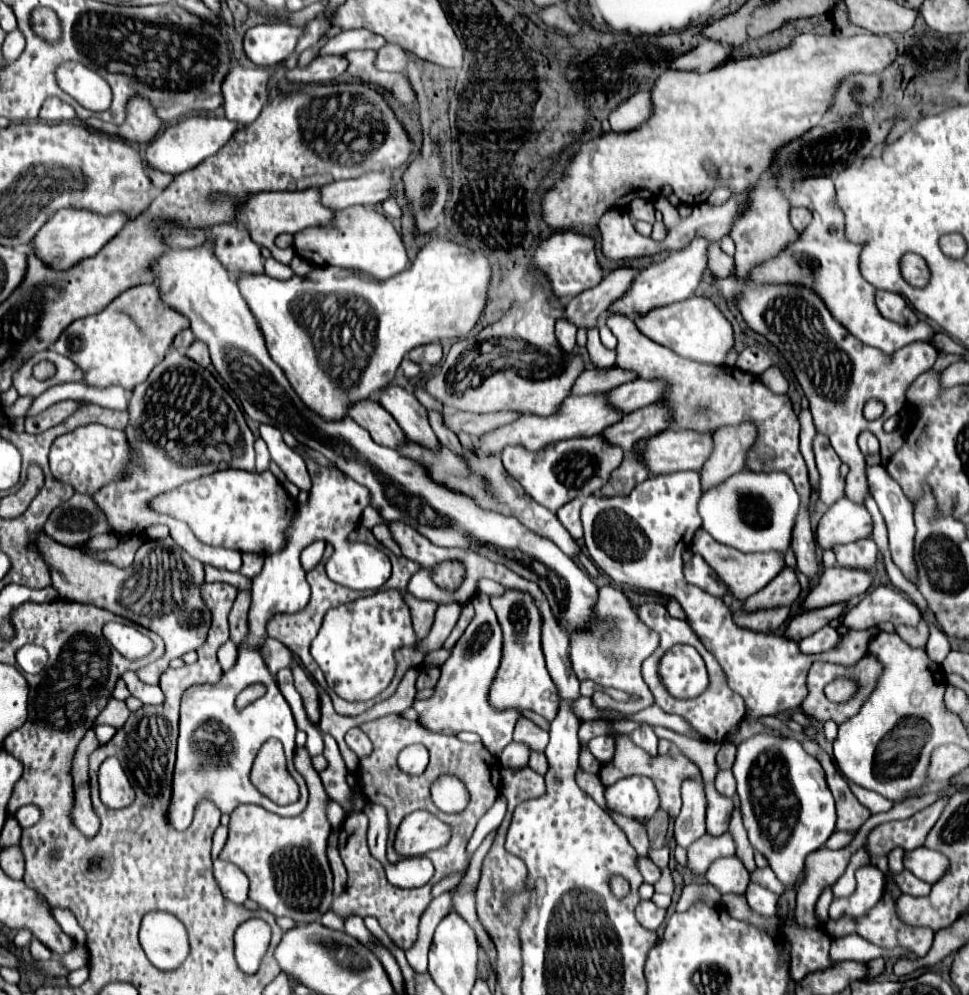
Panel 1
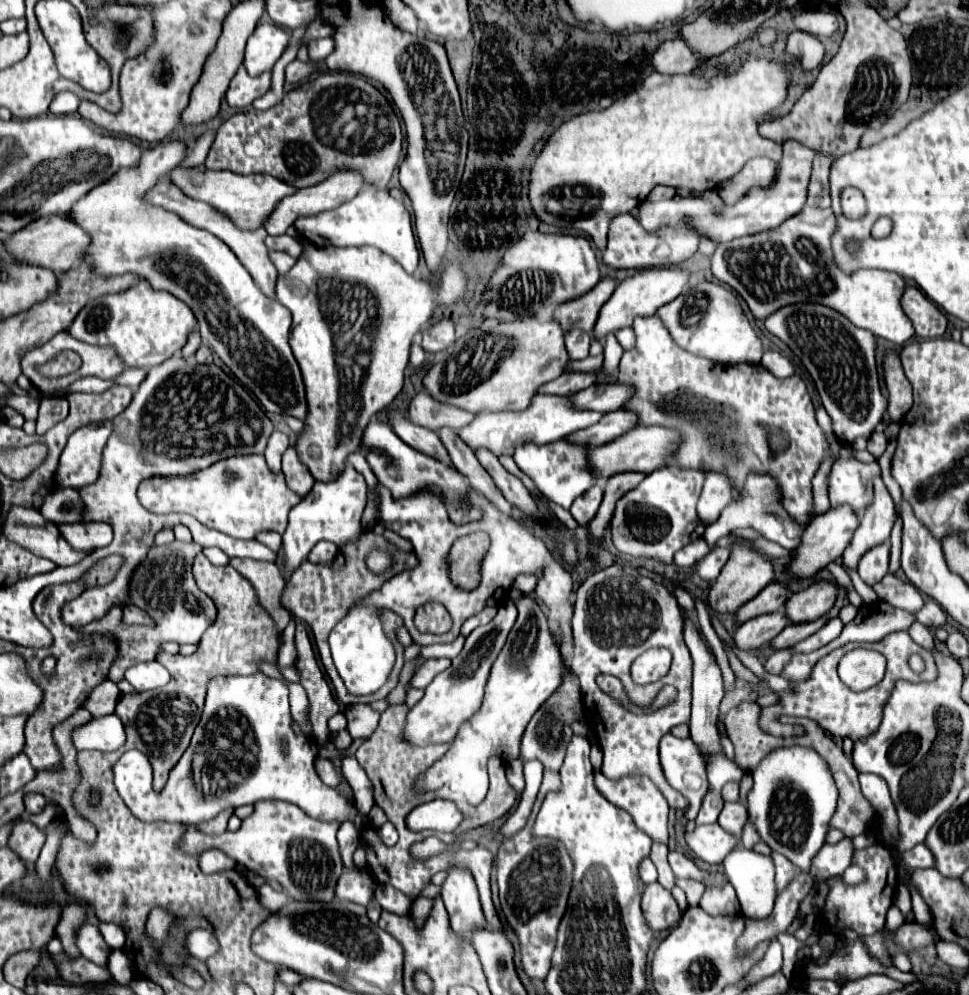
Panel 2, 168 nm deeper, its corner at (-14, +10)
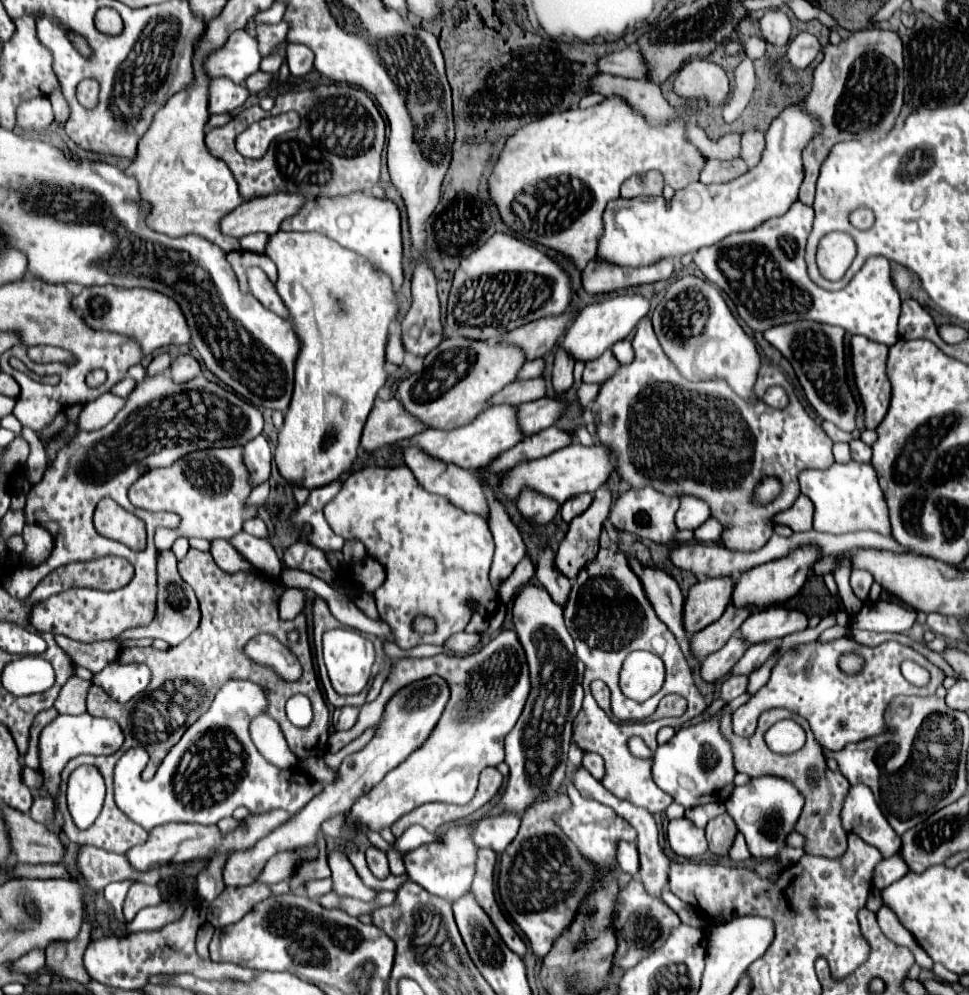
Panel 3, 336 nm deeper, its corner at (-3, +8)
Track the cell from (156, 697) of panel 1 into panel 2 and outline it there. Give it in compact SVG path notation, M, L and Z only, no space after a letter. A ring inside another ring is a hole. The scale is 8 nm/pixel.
M146 661L146 663L138 663L130 667L124 673L124 679L140 693L140 691L164 687L170 681L170 673L158 661Z

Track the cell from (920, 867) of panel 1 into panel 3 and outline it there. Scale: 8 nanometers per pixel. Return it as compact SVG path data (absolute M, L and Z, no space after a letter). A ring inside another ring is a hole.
M897 853L897 855L889 857L889 859L883 859L881 865L875 867L873 885L877 889L885 889L885 887L889 887L891 883L895 883L897 879L901 879L907 873L909 873L909 867L907 867L905 859L901 857L901 853Z

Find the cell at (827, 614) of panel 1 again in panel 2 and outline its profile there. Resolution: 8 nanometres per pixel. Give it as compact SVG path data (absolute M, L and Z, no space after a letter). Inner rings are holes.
M826 617L816 619L816 621L812 621L812 623L786 625L786 627L782 629L782 633L772 639L770 647L772 647L772 649L786 649L786 647L792 647L792 645L796 645L798 641L804 641L806 637L810 637L812 633L816 633L824 623L826 623Z

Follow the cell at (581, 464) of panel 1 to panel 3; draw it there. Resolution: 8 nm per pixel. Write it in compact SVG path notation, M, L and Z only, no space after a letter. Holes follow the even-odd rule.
M523 489L519 495L519 511L533 525L545 527L551 523L559 507L559 501L553 501L551 497L545 497L533 489Z

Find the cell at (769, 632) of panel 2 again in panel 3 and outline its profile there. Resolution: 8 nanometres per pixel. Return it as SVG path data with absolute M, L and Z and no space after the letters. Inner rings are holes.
M735 633L719 651L705 657L701 665L701 677L709 683L725 677L733 669L733 665L743 657L745 651L747 651L747 643L743 641L741 633Z

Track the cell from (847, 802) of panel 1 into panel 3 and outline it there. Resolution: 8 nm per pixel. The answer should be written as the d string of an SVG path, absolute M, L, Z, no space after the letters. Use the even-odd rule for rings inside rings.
M771 709L771 711L765 711L759 717L757 731L751 737L737 737L733 733L733 727L731 727L731 713L723 711L719 729L721 729L721 735L731 743L733 765L735 765L737 773L745 773L749 777L755 777L755 775L785 777L787 781L791 781L805 795L805 799L807 799L805 809L803 809L801 819L799 819L795 829L807 837L807 843L805 843L807 853L823 855L823 857L839 857L841 853L845 853L845 849L847 849L847 831L841 825L841 803L845 803L845 797L847 797L847 791L849 791L851 785L839 771L831 771L827 767L823 747L815 741L813 733L809 729L809 723L803 717L799 717L795 713L789 713L785 709ZM781 719L793 719L807 733L807 743L799 751L789 753L789 755L773 753L763 741L763 733L767 731L767 727L771 727L773 723L777 723Z

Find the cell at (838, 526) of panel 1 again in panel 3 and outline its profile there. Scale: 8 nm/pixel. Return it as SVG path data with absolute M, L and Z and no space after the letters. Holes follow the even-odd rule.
M801 545L799 549L791 551L789 555L757 565L745 573L737 573L733 577L735 579L735 589L733 589L733 603L735 605L755 605L755 607L765 607L765 605L773 605L773 603L781 603L785 599L791 599L793 595L797 595L801 591L801 587L805 585L813 565L817 561L821 561L823 553L819 549L819 545Z

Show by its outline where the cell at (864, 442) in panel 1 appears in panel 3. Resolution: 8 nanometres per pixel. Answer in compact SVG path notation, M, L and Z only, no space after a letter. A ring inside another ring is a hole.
M853 439L853 441L851 441L851 457L853 457L855 461L869 463L869 461L871 461L871 447L865 445L861 439Z

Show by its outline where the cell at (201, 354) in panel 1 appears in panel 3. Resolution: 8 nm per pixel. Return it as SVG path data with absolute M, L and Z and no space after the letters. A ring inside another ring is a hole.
M177 355L171 363L171 375L173 375L173 381L179 381L179 383L185 383L189 381L191 377L197 377L201 373L201 367L199 367L199 361L193 357L193 355Z

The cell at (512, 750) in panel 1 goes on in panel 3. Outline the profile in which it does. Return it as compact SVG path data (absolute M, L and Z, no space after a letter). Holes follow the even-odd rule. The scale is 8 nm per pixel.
M501 813L495 817L485 817L471 831L473 843L477 847L491 847L495 853L501 853L517 835L521 817L515 813Z

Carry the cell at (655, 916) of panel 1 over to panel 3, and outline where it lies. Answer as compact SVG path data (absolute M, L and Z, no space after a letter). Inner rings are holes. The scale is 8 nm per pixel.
M633 877L621 891L617 897L617 909L619 909L619 921L617 925L617 953L613 959L613 965L619 965L623 969L629 969L633 965L637 965L643 957L647 957L653 949L657 949L669 935L669 931L673 927L677 927L681 921L677 917L677 913L663 903L659 897L653 897L651 893L647 893L647 889L641 885L641 881L637 877Z

